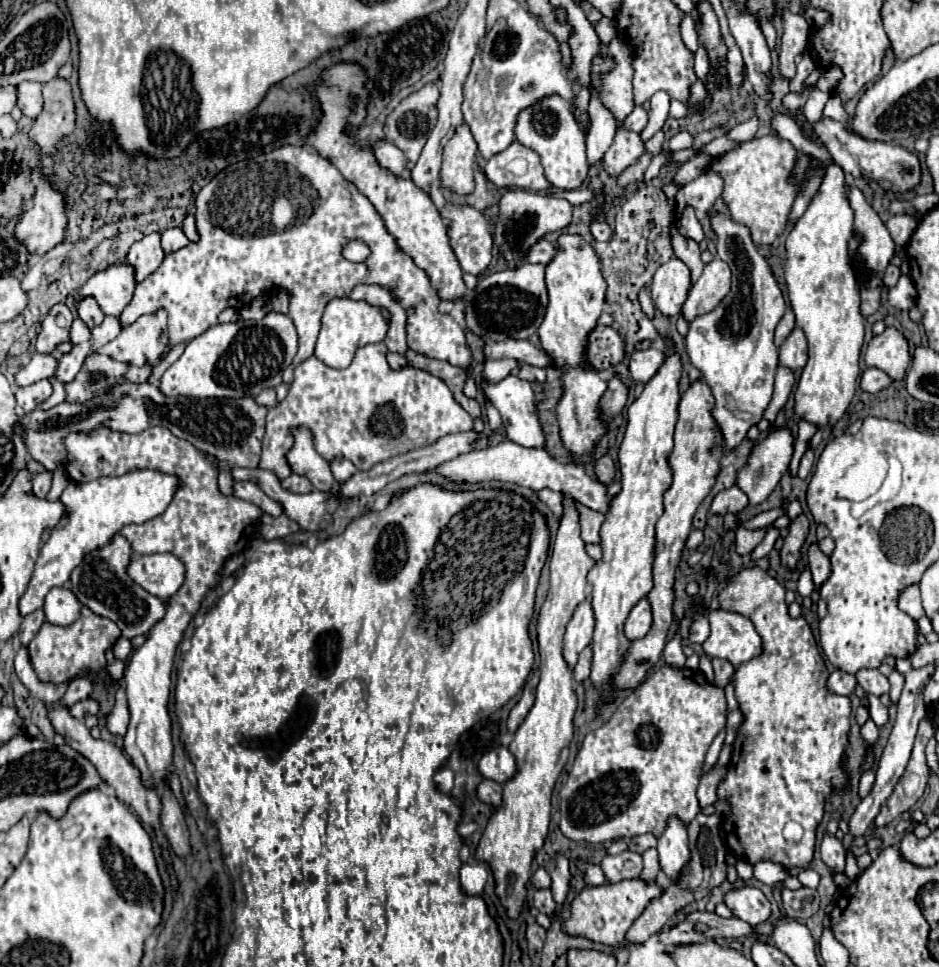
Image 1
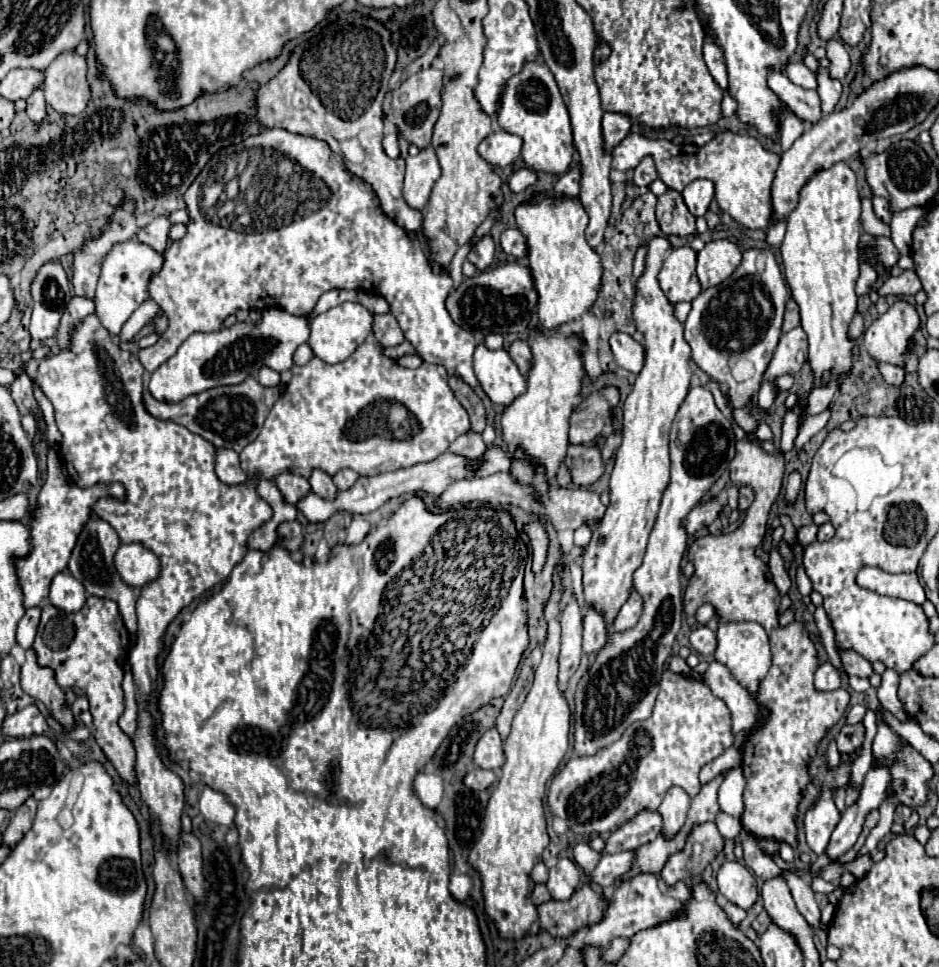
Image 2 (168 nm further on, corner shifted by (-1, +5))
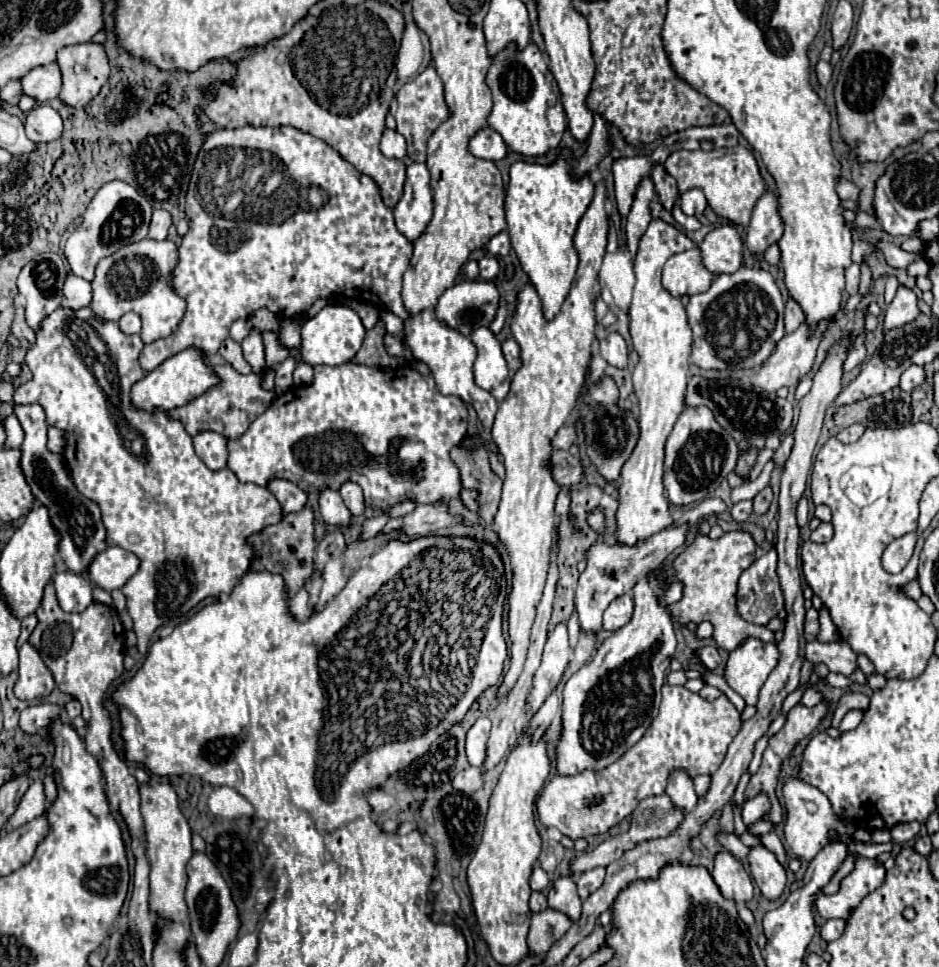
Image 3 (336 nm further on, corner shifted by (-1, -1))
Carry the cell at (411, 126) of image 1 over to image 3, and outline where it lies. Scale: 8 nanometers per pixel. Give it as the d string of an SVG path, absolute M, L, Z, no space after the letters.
M429 64L415 80L401 86L401 90L397 94L395 120L397 120L397 132L403 134L407 140L407 156L413 162L425 162L427 140L437 130L437 126L449 118L449 114L451 112L443 98L443 82L437 76L433 64Z

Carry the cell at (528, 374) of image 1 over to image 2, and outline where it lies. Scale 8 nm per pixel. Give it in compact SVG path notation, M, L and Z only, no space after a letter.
M513 342L511 344L511 350L509 350L509 356L513 358L513 362L517 364L519 372L523 376L527 376L529 368L533 366L533 354L531 354L531 348L527 342Z

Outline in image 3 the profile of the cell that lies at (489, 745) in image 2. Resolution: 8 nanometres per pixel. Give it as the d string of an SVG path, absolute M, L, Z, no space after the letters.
M487 716L477 718L477 722L467 730L465 752L471 766L481 768L481 762L485 760L485 742L489 738L489 730L491 730L491 720Z

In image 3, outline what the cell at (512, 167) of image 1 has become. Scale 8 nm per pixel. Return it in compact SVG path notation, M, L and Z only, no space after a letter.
M489 126L477 130L471 140L469 140L469 152L477 158L485 158L485 160L501 160L507 154L507 146L503 142L503 138Z

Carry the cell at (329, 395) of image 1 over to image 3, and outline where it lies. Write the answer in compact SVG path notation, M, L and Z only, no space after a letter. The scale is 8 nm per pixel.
M341 364L341 366L315 366L315 380L313 384L309 386L293 386L289 388L287 392L283 392L281 396L277 396L273 400L273 404L261 414L257 416L251 426L247 428L247 432L243 432L239 438L229 438L227 440L227 452L229 452L229 458L227 458L227 466L229 470L233 470L237 474L237 478L241 482L253 482L257 486L267 486L269 480L273 478L283 478L283 480L289 480L289 482L295 482L301 490L309 492L309 494L317 494L321 492L323 488L331 488L331 490L339 490L341 484L345 484L347 480L349 482L357 482L361 488L363 488L363 494L365 494L365 502L369 508L377 510L377 512L387 512L391 506L395 506L397 502L405 502L405 500L411 500L411 502L419 502L419 504L437 504L437 502L445 502L449 512L453 516L457 516L457 522L459 524L465 524L465 526L481 526L481 516L479 512L473 512L469 510L463 502L461 502L461 490L463 490L463 484L461 484L461 474L459 474L459 468L453 464L453 460L449 458L449 452L455 444L461 442L461 438L465 438L467 434L467 420L469 420L469 414L467 414L467 406L463 404L461 398L457 396L443 396L437 386L435 386L435 380L433 376L423 376L419 374L415 368L411 366L399 366L399 368L371 368L371 366L365 366L365 364Z

